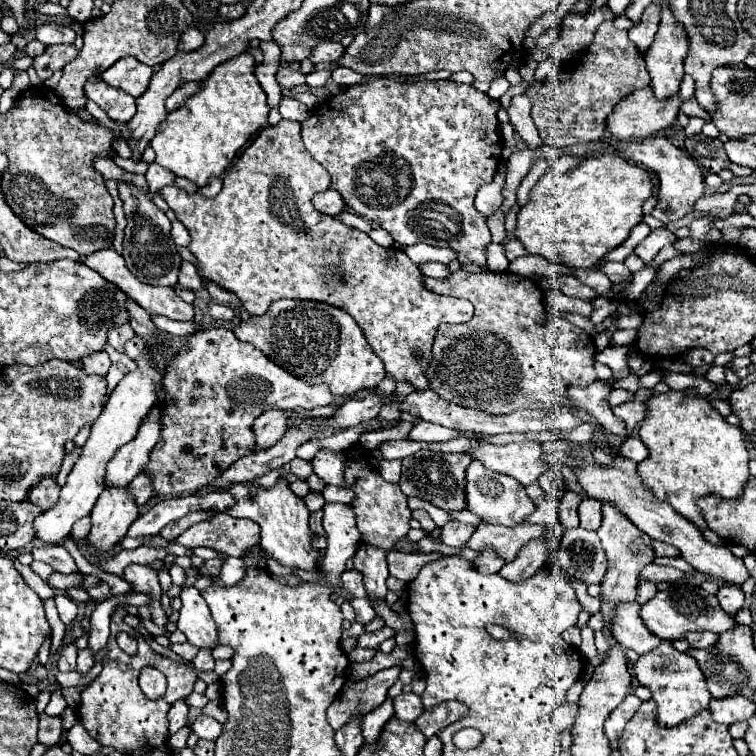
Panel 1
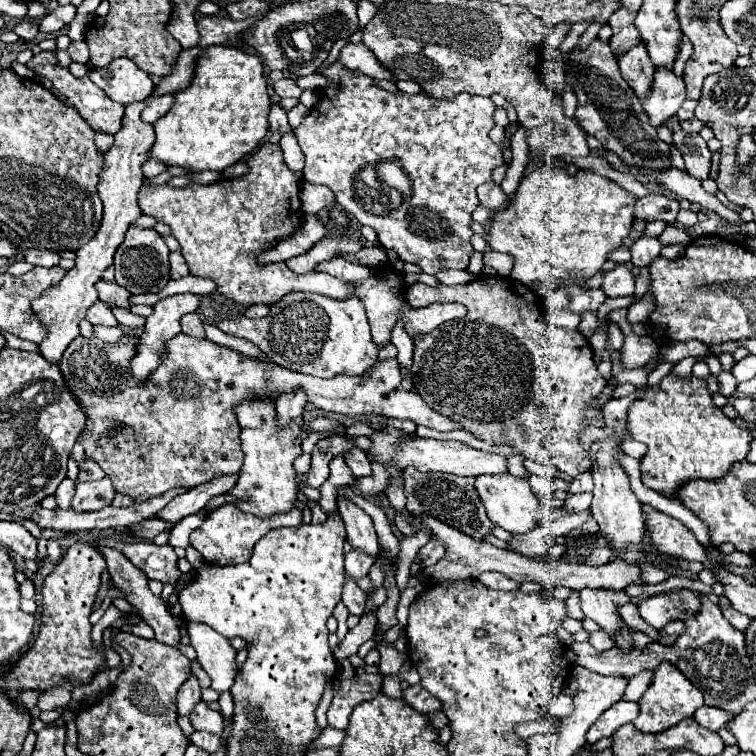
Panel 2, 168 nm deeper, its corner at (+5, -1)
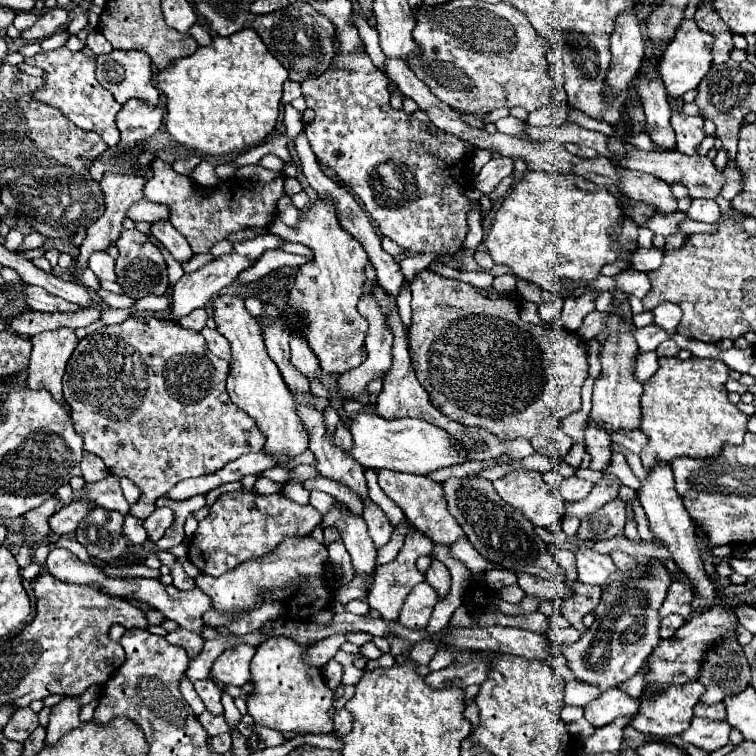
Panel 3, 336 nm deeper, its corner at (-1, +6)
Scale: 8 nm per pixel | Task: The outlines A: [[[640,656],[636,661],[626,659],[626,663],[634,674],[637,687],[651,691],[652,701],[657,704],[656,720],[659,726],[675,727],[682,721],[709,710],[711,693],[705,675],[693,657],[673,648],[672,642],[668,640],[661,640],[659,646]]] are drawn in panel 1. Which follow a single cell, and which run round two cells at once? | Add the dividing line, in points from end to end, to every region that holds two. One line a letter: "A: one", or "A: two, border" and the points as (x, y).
A: one

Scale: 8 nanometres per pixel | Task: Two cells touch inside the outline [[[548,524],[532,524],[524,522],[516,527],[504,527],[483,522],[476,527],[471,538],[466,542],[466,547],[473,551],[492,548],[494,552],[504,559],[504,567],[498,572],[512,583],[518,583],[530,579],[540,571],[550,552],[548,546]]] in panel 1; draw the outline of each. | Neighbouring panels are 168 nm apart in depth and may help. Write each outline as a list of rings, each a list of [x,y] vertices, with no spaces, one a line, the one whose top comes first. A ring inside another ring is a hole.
[[[483,522],[476,527],[466,547],[477,552],[492,548],[505,562],[510,562],[527,543],[548,537],[548,524],[524,522],[516,527],[504,527]]]
[[[548,539],[534,540],[527,543],[514,561],[505,562],[504,567],[498,572],[512,583],[518,583],[530,579],[540,571],[550,552]]]

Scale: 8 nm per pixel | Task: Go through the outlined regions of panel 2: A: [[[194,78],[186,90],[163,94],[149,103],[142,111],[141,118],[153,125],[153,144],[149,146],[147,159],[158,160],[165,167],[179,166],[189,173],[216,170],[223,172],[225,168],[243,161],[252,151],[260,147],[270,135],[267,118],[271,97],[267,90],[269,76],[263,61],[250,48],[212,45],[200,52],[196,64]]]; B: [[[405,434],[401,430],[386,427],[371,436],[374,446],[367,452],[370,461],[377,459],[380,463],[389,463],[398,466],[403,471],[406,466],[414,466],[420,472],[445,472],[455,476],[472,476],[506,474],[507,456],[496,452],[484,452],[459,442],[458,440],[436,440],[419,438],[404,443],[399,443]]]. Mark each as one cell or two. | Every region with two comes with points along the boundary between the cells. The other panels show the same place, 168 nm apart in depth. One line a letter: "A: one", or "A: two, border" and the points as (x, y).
A: two, border (174, 93), (175, 99), (172, 105), (152, 124)
B: one

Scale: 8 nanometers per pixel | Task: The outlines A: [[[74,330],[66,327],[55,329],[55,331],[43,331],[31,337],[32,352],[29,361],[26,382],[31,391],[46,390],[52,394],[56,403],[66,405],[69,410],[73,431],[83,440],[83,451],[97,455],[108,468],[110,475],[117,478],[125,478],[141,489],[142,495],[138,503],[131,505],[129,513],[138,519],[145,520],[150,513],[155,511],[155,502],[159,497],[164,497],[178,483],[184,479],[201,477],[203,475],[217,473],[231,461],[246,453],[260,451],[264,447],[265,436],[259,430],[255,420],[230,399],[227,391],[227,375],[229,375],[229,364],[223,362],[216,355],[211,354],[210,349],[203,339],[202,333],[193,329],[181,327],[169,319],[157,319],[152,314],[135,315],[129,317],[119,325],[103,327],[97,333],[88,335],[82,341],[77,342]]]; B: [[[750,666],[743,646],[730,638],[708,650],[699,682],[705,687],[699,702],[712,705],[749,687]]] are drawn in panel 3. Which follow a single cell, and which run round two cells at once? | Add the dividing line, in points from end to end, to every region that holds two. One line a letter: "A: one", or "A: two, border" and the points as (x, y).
A: two, border (77, 342), (67, 359), (62, 376), (62, 394), (66, 404)
B: one

